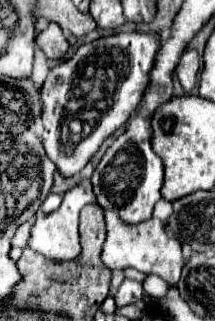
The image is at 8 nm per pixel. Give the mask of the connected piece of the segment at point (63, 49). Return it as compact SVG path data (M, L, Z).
M54 22L48 24L48 28L36 36L36 44L46 54L48 60L62 60L68 52L68 40L60 26Z

